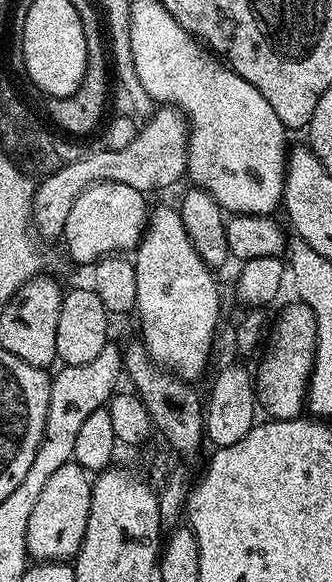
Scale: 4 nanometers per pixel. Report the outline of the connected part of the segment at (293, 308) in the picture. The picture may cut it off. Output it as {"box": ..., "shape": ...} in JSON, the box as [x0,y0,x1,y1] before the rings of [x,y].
{"box":[255,299,316,421],"shape":[[[292,299],[292,302],[281,311],[272,325],[272,338],[263,346],[264,358],[260,366],[255,366],[256,399],[261,410],[264,409],[269,418],[278,421],[290,421],[305,412],[308,396],[308,382],[312,380],[312,365],[316,361],[316,316],[305,301]]]}

